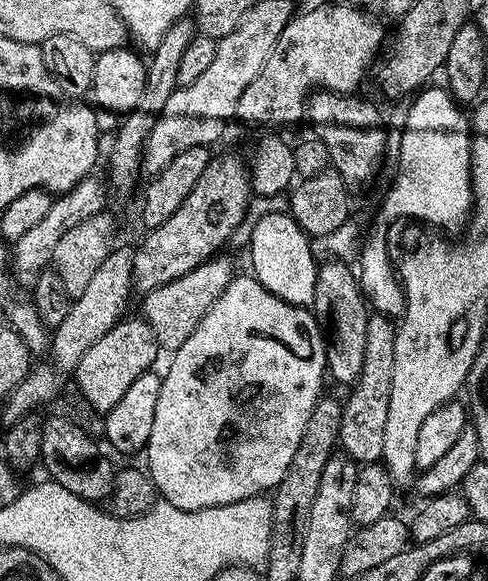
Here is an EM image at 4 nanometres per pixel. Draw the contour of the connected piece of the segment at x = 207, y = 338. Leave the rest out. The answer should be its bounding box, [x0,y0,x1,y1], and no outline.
[145,274,327,512]

